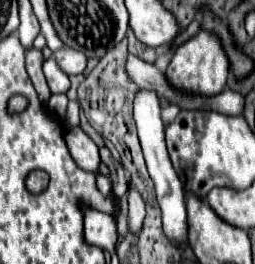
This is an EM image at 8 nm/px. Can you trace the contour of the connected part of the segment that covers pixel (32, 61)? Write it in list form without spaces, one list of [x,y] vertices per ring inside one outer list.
[[[29,49],[25,55],[27,55],[27,73],[29,73],[31,81],[33,81],[33,87],[37,89],[39,99],[47,105],[47,101],[49,101],[49,95],[51,95],[51,93],[49,93],[49,89],[47,89],[47,83],[45,83],[43,71],[41,71],[43,55],[41,55],[41,51],[37,51],[37,49]]]

